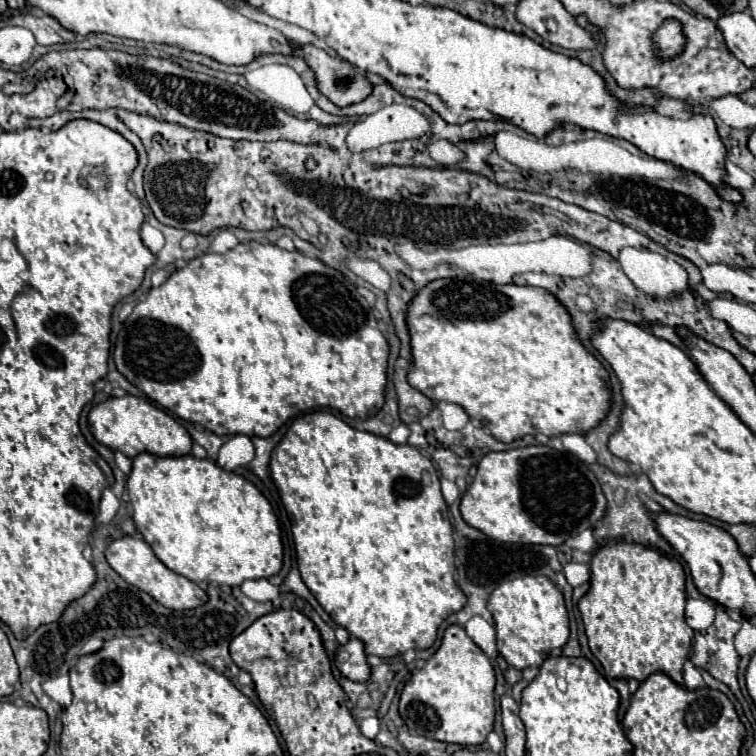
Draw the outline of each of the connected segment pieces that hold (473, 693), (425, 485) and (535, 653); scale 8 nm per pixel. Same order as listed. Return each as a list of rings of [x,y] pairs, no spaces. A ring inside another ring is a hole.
[[[449,626],[439,650],[405,684],[399,714],[411,732],[461,746],[487,740],[495,720],[495,670],[485,652],[467,636],[463,626]]]
[[[311,412],[299,416],[291,428],[287,430],[285,438],[275,446],[271,454],[271,478],[281,494],[281,502],[285,510],[293,516],[295,526],[293,526],[293,540],[295,540],[295,552],[297,552],[297,566],[301,572],[301,578],[305,586],[311,590],[311,594],[317,598],[317,602],[325,608],[325,612],[339,624],[343,626],[351,636],[359,638],[365,642],[365,652],[381,658],[391,658],[391,656],[401,656],[411,648],[431,648],[437,640],[437,628],[439,624],[453,612],[463,610],[467,604],[465,594],[461,588],[455,584],[455,548],[453,548],[453,526],[451,526],[451,516],[449,508],[443,500],[441,486],[439,486],[439,474],[433,466],[433,460],[423,456],[417,448],[403,444],[397,446],[389,438],[355,430],[347,426],[341,418],[329,414],[329,412]]]
[[[521,576],[503,582],[493,590],[487,602],[495,620],[497,650],[515,668],[539,668],[553,650],[569,640],[569,616],[561,590],[545,576]]]

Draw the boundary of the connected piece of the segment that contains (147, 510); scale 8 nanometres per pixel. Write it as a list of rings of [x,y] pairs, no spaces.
[[[143,452],[133,458],[133,472],[127,480],[127,492],[133,506],[133,520],[145,542],[157,558],[173,572],[209,584],[241,586],[245,580],[269,578],[281,570],[283,544],[277,516],[261,490],[235,472],[223,470],[217,462],[185,456],[155,456]]]

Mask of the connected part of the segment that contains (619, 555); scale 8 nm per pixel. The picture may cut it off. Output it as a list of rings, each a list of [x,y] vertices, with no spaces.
[[[615,540],[605,542],[591,558],[591,580],[587,594],[579,600],[579,612],[583,616],[585,634],[589,638],[591,652],[599,658],[605,672],[613,678],[635,678],[643,682],[653,672],[663,672],[677,684],[683,684],[683,662],[691,650],[693,630],[685,624],[685,570],[683,566],[655,548],[641,546],[637,542]]]

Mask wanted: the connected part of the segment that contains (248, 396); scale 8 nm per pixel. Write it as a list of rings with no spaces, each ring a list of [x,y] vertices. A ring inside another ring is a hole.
[[[241,242],[233,250],[225,254],[201,254],[193,258],[185,268],[175,270],[165,284],[159,288],[151,288],[145,300],[141,300],[131,316],[123,322],[123,328],[115,342],[113,360],[117,370],[137,388],[141,388],[151,401],[159,407],[167,408],[175,416],[197,422],[207,430],[219,436],[261,436],[267,438],[275,434],[287,420],[311,410],[311,408],[333,408],[339,410],[347,418],[367,418],[375,416],[385,404],[385,388],[387,388],[387,362],[389,362],[389,342],[377,328],[377,318],[373,316],[373,308],[359,294],[357,284],[343,276],[339,270],[329,268],[317,258],[309,258],[297,250],[289,252],[275,244],[259,244],[259,242]]]

